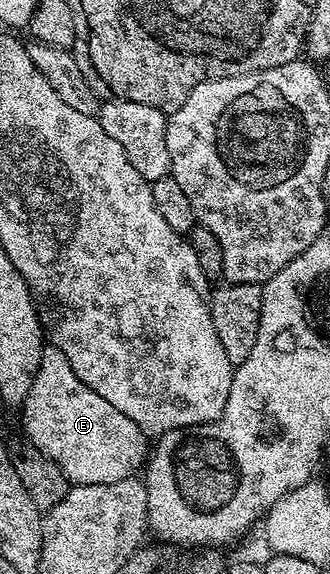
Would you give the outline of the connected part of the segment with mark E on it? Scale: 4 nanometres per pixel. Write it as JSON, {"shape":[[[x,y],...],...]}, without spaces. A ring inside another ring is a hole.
{"shape":[[[45,345],[41,348],[39,357],[39,369],[35,373],[35,381],[31,381],[31,390],[27,392],[25,402],[19,408],[21,414],[21,423],[25,426],[23,431],[24,438],[30,439],[59,469],[63,469],[65,478],[73,485],[107,485],[115,481],[134,478],[146,466],[147,456],[151,451],[150,440],[127,417],[127,413],[119,413],[111,401],[103,401],[95,389],[87,389],[79,377],[75,377],[75,369],[71,369],[71,361],[63,357],[59,349],[51,345]]]}

